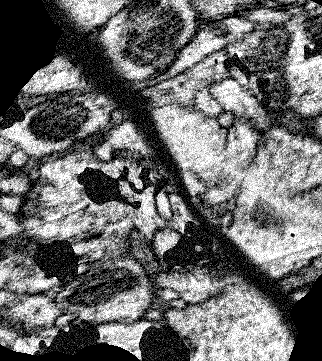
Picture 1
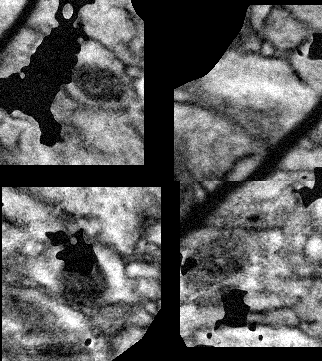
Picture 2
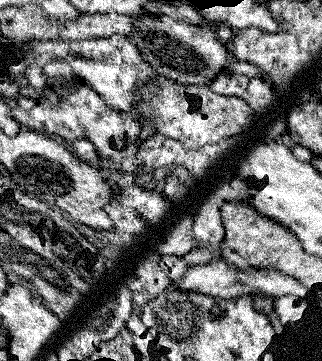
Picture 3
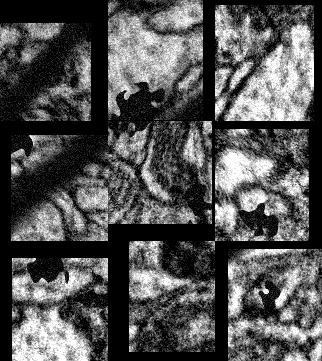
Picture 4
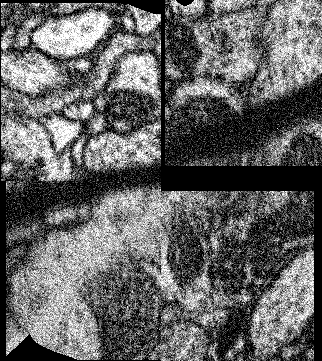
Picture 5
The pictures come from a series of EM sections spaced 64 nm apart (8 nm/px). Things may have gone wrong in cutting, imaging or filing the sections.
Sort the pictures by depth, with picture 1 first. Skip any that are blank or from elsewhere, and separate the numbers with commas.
1, 2, 3, 4, 5

